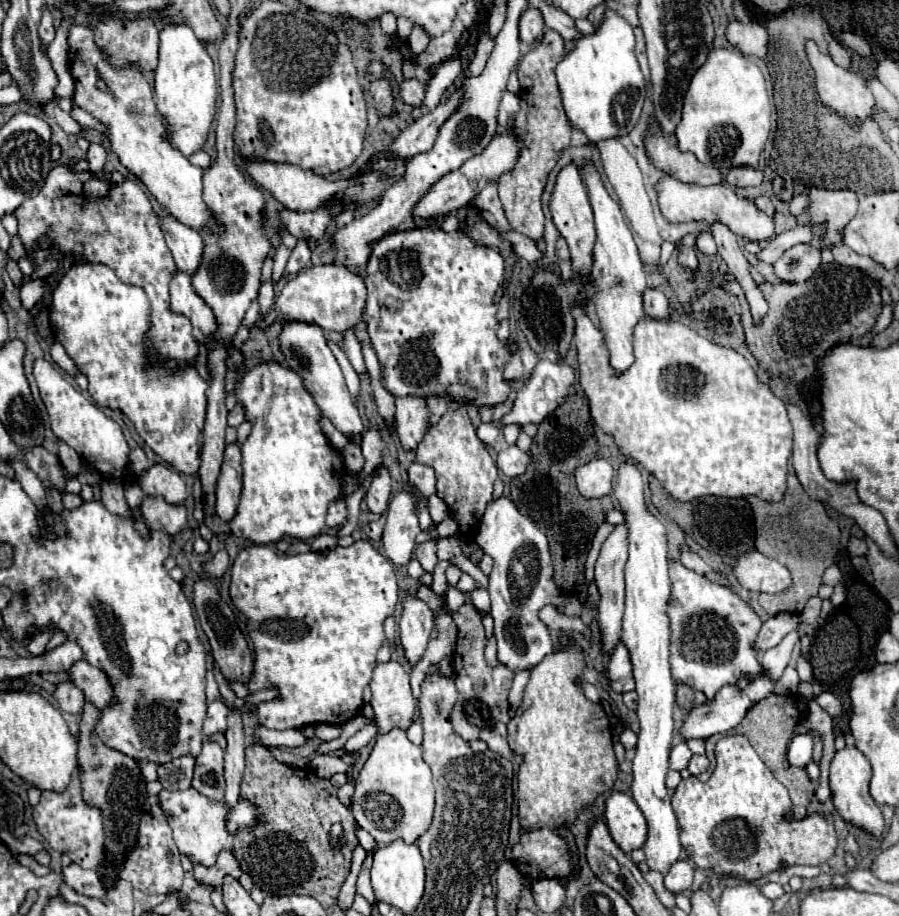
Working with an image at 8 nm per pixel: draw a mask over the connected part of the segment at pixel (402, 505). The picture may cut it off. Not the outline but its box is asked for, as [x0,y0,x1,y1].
[383,493,421,565]

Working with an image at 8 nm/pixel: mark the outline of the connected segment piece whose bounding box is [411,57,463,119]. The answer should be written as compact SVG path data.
M453 57L451 61L447 59L445 63L441 63L441 65L437 67L435 75L433 75L431 81L429 81L427 97L425 97L423 105L421 105L421 107L415 107L413 113L411 113L411 117L413 117L413 119L419 119L421 115L433 111L433 109L439 105L439 99L441 99L443 91L457 79L457 75L461 73L461 69L463 69L463 59L461 59L461 57Z

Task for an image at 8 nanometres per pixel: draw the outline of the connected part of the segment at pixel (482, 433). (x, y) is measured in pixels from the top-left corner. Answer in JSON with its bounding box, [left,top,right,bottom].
[477,423,497,447]

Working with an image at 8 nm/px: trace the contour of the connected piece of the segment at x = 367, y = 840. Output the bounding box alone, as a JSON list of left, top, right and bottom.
[357,827,379,855]

